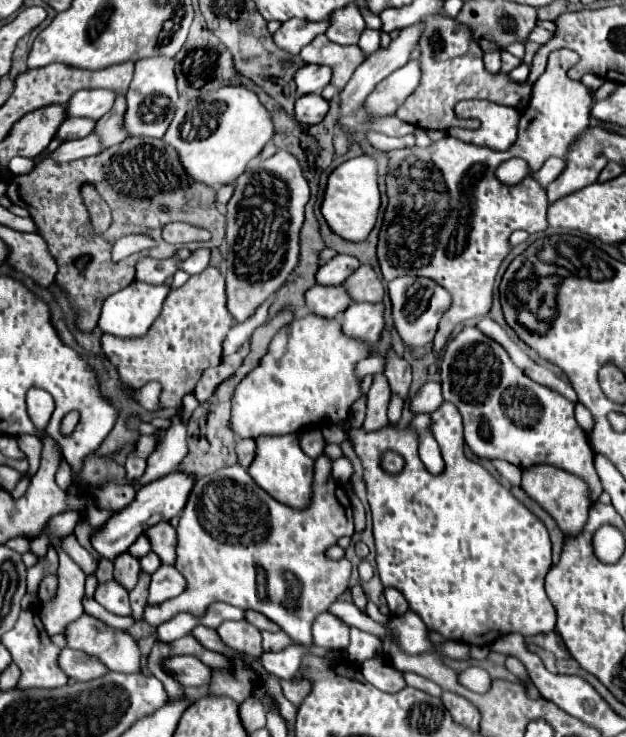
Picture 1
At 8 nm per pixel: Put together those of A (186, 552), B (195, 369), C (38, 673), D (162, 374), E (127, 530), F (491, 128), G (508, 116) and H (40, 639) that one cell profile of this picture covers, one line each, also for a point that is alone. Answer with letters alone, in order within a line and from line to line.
A
B D
C H
E
F G

